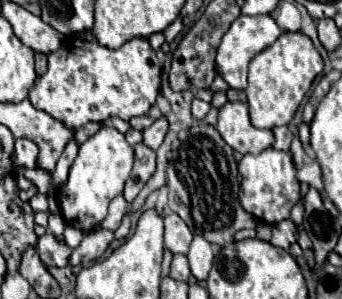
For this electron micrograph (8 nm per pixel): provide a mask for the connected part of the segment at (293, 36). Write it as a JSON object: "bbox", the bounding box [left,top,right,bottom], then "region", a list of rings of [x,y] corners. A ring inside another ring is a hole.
{"bbox":[245,32,323,128],"region":[[[283,32],[273,46],[265,48],[249,62],[249,86],[245,92],[251,112],[251,124],[255,128],[275,128],[289,124],[315,76],[321,72],[323,60],[315,50],[311,38],[303,32]]]}

